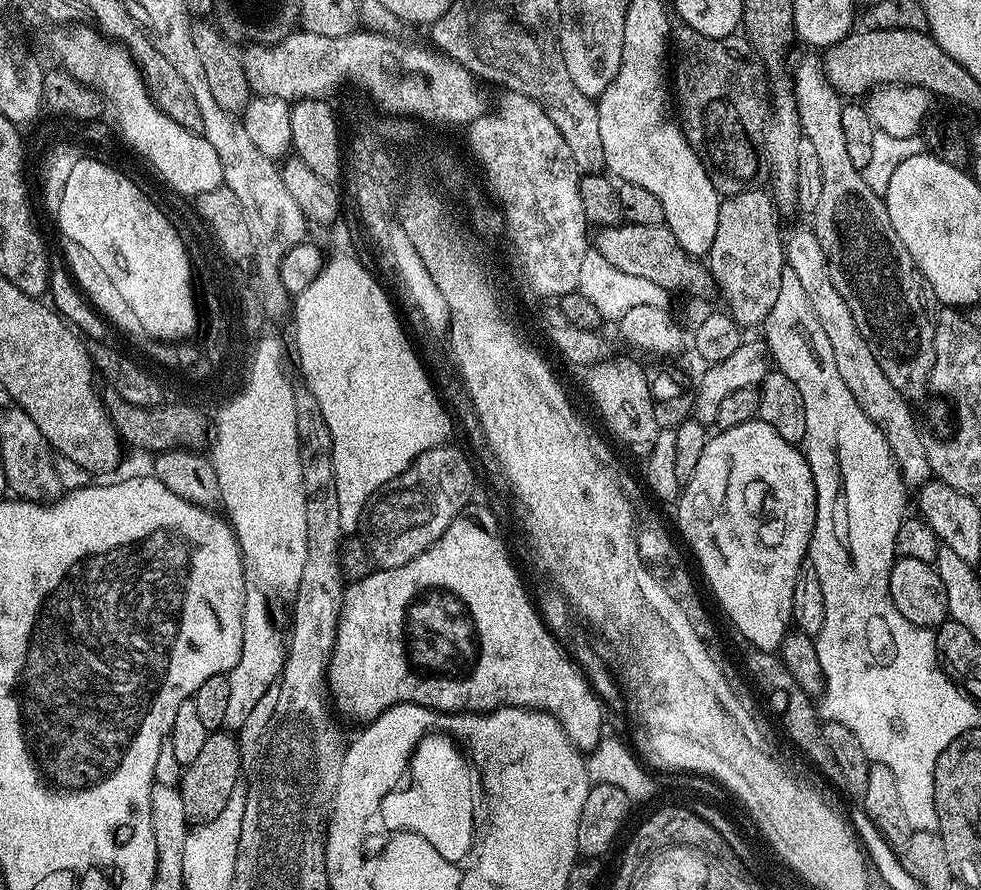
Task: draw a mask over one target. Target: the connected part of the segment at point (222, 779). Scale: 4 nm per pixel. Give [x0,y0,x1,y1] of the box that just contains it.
[179,730,240,825]

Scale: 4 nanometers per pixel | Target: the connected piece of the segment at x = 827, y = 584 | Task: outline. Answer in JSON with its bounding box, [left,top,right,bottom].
[762,266,957,832]

